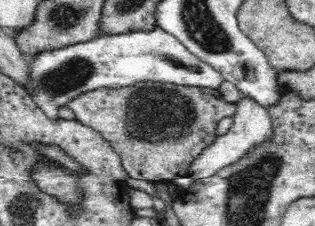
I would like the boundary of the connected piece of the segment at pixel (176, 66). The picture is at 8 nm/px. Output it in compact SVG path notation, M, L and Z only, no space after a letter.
M155 27L145 31L127 31L123 34L102 34L100 37L89 40L89 42L77 42L65 48L55 50L39 50L29 61L29 82L23 86L27 93L45 115L51 120L59 118L58 108L66 105L70 100L77 98L80 94L97 90L97 88L123 88L133 86L137 82L162 82L163 84L176 84L177 86L192 86L193 88L218 89L224 76L217 72L203 59L197 58L178 38L162 28Z

